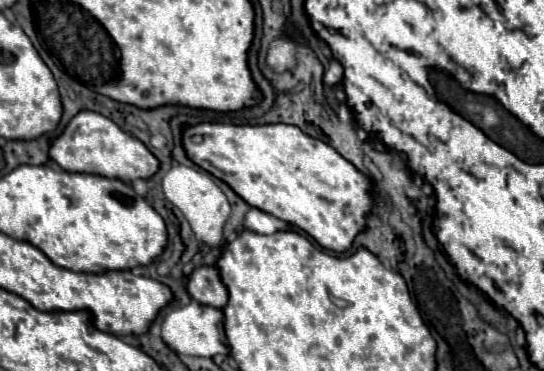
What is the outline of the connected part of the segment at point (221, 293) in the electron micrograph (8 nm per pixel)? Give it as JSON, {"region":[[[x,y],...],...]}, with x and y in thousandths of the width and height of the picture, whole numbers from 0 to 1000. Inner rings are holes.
{"region":[[[373,714],[358,725],[347,741],[344,784],[369,822],[384,822],[384,827],[417,822],[417,774],[410,768],[410,752],[403,747],[403,730],[395,720]]]}

